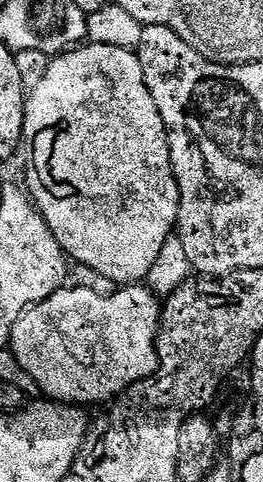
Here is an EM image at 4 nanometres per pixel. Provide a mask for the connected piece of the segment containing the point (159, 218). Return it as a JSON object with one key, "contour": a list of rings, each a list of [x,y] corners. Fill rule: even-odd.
{"contour":[[[88,42],[86,45],[76,46],[66,50],[63,54],[54,56],[48,65],[48,73],[37,85],[29,91],[25,105],[24,136],[31,143],[31,168],[27,171],[27,183],[31,186],[30,198],[43,215],[49,229],[56,235],[61,249],[72,260],[75,259],[79,267],[88,267],[103,273],[110,280],[119,285],[139,285],[146,280],[153,269],[153,261],[161,253],[165,241],[172,238],[179,221],[179,186],[171,168],[171,150],[167,140],[167,130],[161,121],[161,113],[153,101],[139,64],[138,54],[134,50],[126,51],[113,45],[97,45]]]}

